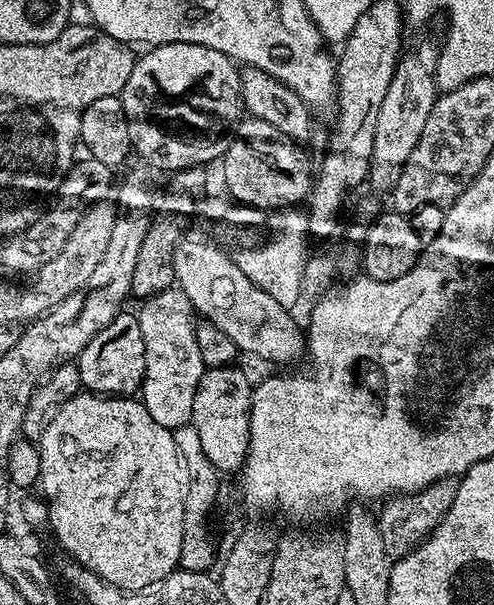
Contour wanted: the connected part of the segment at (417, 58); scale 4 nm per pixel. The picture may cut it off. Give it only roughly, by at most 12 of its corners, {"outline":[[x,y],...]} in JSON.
{"outline":[[440,48],[400,58],[378,111],[369,183],[397,185],[437,98]]}

